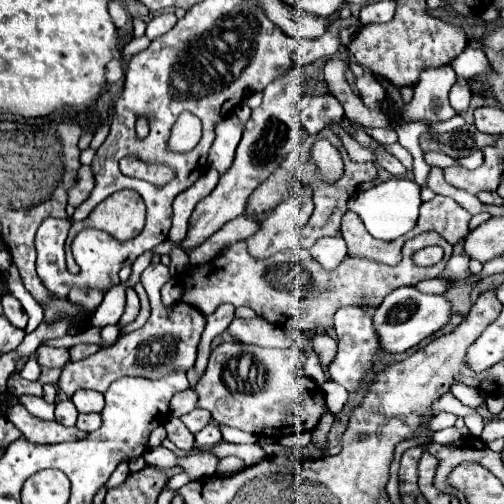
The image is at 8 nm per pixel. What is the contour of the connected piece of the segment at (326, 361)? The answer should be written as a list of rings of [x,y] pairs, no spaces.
[[[316,334],[312,338],[312,348],[320,360],[320,366],[330,366],[332,360],[336,358],[336,340],[328,334]]]

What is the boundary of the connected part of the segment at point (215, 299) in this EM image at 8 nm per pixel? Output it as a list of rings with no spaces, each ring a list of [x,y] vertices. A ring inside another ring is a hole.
[[[422,232],[422,236],[416,236],[408,240],[402,246],[402,262],[396,266],[386,266],[376,260],[358,258],[358,256],[346,256],[342,264],[336,270],[324,270],[308,250],[284,250],[268,260],[254,260],[244,240],[234,242],[228,252],[216,256],[208,266],[202,270],[190,266],[182,276],[180,282],[184,286],[182,302],[192,304],[204,316],[212,314],[220,304],[228,302],[232,306],[248,306],[252,308],[260,318],[266,318],[274,324],[288,326],[290,320],[300,320],[300,330],[332,330],[332,316],[342,306],[368,306],[378,308],[386,294],[400,286],[414,286],[428,278],[438,278],[452,254],[452,244],[448,244],[442,236],[436,236],[436,232]],[[438,244],[444,248],[444,258],[430,266],[418,266],[414,264],[412,256],[416,250]]]

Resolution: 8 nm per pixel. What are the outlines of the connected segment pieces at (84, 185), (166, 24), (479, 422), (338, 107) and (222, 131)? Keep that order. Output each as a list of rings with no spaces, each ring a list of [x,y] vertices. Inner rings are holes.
[[[82,166],[78,170],[78,180],[76,180],[74,188],[70,188],[70,192],[68,192],[68,204],[76,208],[80,202],[84,202],[88,198],[92,188],[94,188],[94,174],[92,174],[90,166]]]
[[[174,12],[160,14],[160,16],[156,16],[154,20],[150,20],[150,22],[148,22],[146,34],[148,34],[148,38],[150,38],[150,40],[154,40],[154,38],[158,38],[158,36],[166,34],[170,28],[174,28],[174,26],[176,26],[176,22],[178,22],[178,18],[176,18],[176,14],[174,14]]]
[[[471,414],[464,417],[464,422],[472,436],[480,437],[484,428],[482,416],[479,414]]]
[[[302,94],[296,116],[308,134],[318,134],[324,126],[344,118],[342,104],[332,94]]]
[[[236,116],[224,118],[220,124],[216,124],[216,138],[208,152],[208,162],[220,174],[224,174],[232,166],[236,146],[242,138],[242,130],[244,130],[244,124]]]

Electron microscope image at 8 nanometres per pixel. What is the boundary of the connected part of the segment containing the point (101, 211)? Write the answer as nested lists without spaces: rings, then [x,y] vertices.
[[[120,190],[110,198],[106,198],[102,204],[98,204],[98,208],[88,216],[88,220],[84,222],[72,220],[72,227],[65,242],[68,271],[73,274],[80,272],[71,252],[71,243],[84,226],[106,230],[116,240],[126,242],[144,228],[144,218],[146,218],[146,208],[142,198],[134,190]]]

